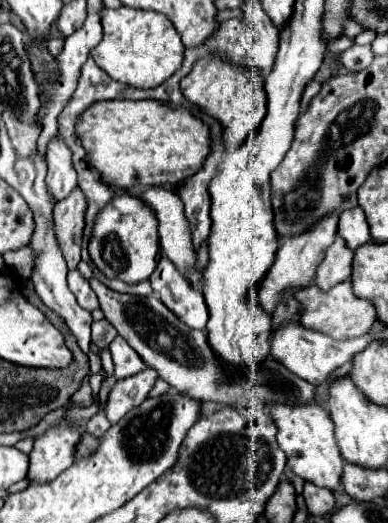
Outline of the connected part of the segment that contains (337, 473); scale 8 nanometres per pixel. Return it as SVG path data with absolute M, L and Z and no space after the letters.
M315 401L311 405L301 405L301 407L287 407L287 405L277 405L269 407L269 413L277 425L277 443L287 455L287 465L289 469L305 479L307 483L313 483L317 487L325 487L329 491L335 491L341 487L341 475L343 475L343 457L333 433L333 421L321 405Z

